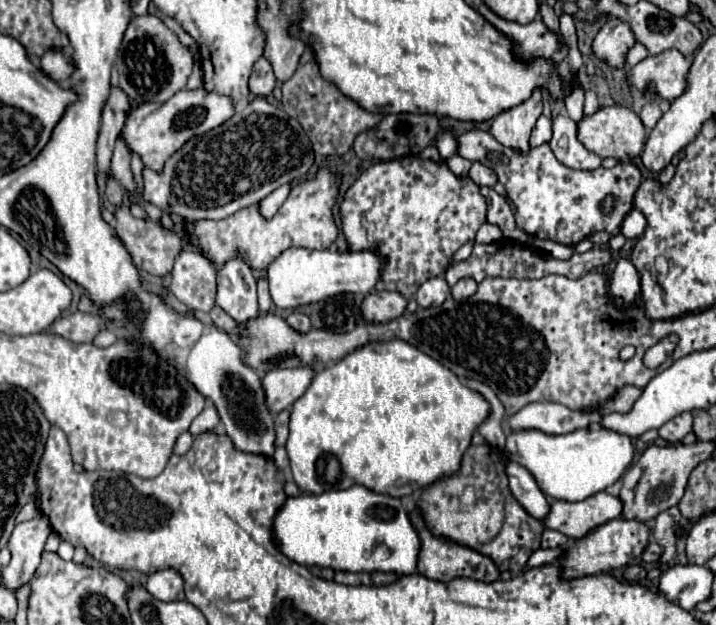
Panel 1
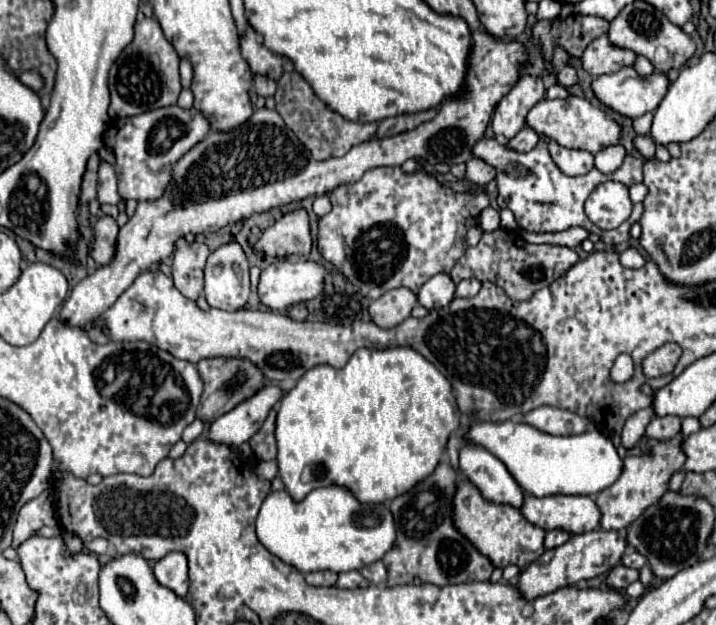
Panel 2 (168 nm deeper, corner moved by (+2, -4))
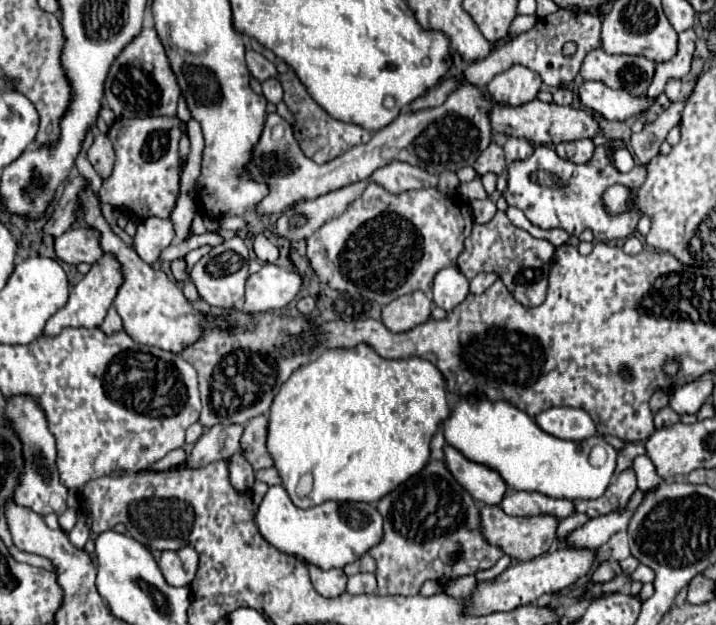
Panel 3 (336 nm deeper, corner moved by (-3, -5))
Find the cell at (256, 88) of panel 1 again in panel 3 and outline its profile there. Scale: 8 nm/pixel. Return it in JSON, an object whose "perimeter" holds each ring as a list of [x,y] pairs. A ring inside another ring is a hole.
{"perimeter":[[[271,77],[271,79],[263,81],[263,95],[265,95],[267,101],[271,101],[275,105],[279,101],[283,101],[283,89],[281,89],[281,83],[279,83],[277,77]]]}

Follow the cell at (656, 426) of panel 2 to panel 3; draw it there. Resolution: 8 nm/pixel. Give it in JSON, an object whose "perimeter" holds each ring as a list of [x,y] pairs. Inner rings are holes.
{"perimeter":[[[667,405],[667,407],[663,407],[663,409],[659,409],[657,413],[655,413],[655,427],[659,429],[659,427],[667,427],[667,425],[671,425],[671,423],[677,423],[679,421],[679,415]]]}

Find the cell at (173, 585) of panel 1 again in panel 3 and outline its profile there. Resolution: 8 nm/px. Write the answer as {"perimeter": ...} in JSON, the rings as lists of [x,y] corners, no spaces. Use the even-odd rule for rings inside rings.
{"perimeter":[[[181,547],[177,551],[163,551],[159,569],[173,587],[187,587],[197,573],[197,561],[199,555],[193,547]]]}

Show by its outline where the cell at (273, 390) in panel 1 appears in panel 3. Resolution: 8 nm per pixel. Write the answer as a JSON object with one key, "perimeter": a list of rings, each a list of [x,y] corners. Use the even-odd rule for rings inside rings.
{"perimeter":[[[215,425],[215,427],[211,427],[195,443],[195,447],[191,449],[191,453],[185,459],[185,465],[199,469],[199,467],[205,467],[219,459],[227,461],[233,453],[237,453],[241,449],[239,447],[241,433],[243,433],[243,425],[229,425],[229,427]]]}

